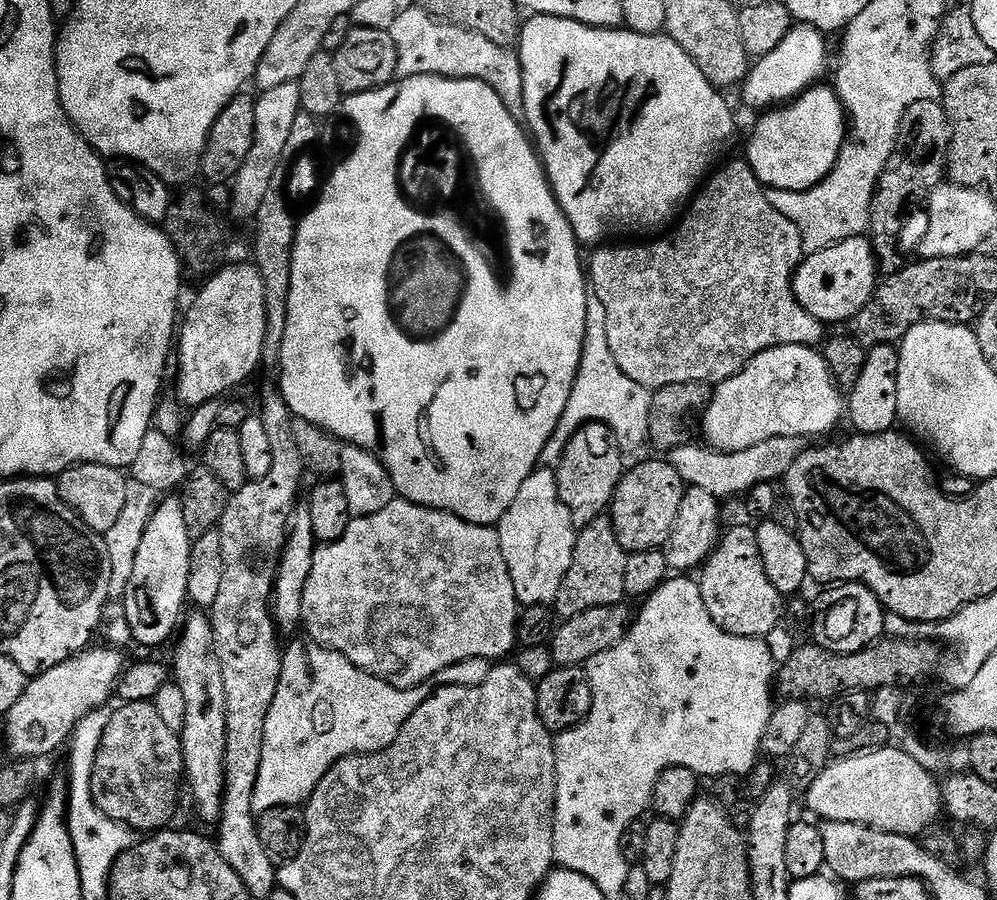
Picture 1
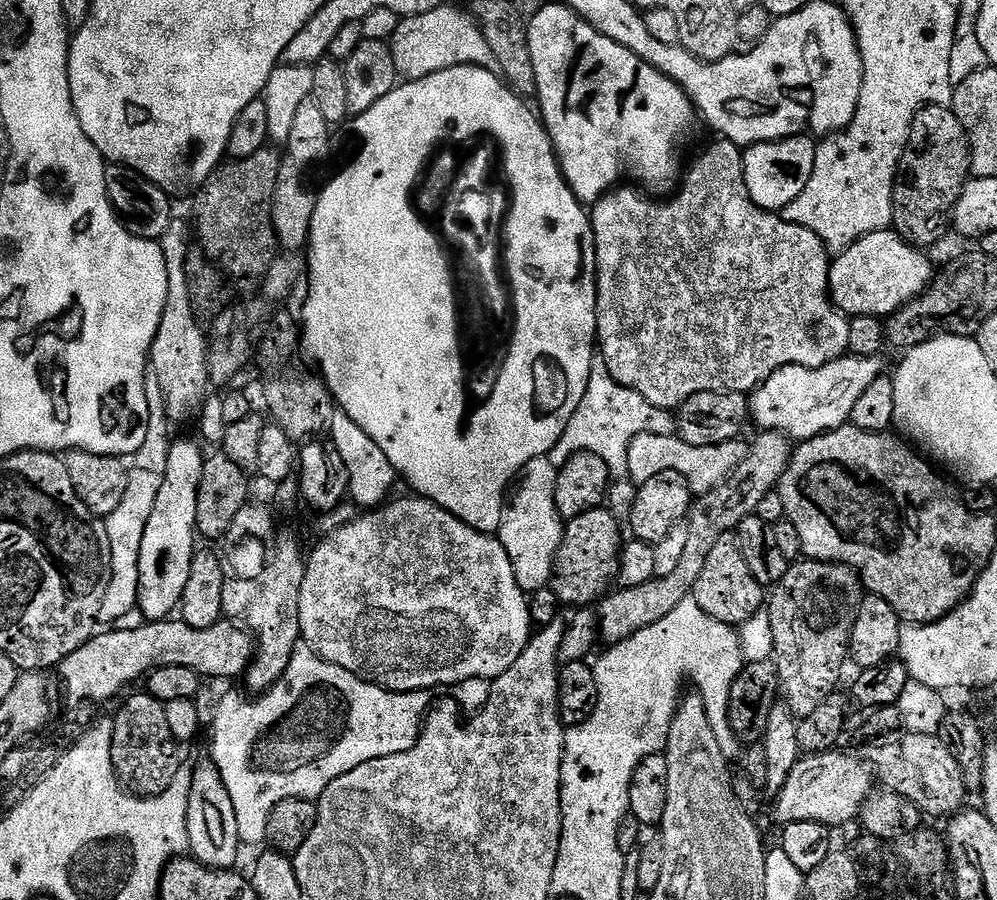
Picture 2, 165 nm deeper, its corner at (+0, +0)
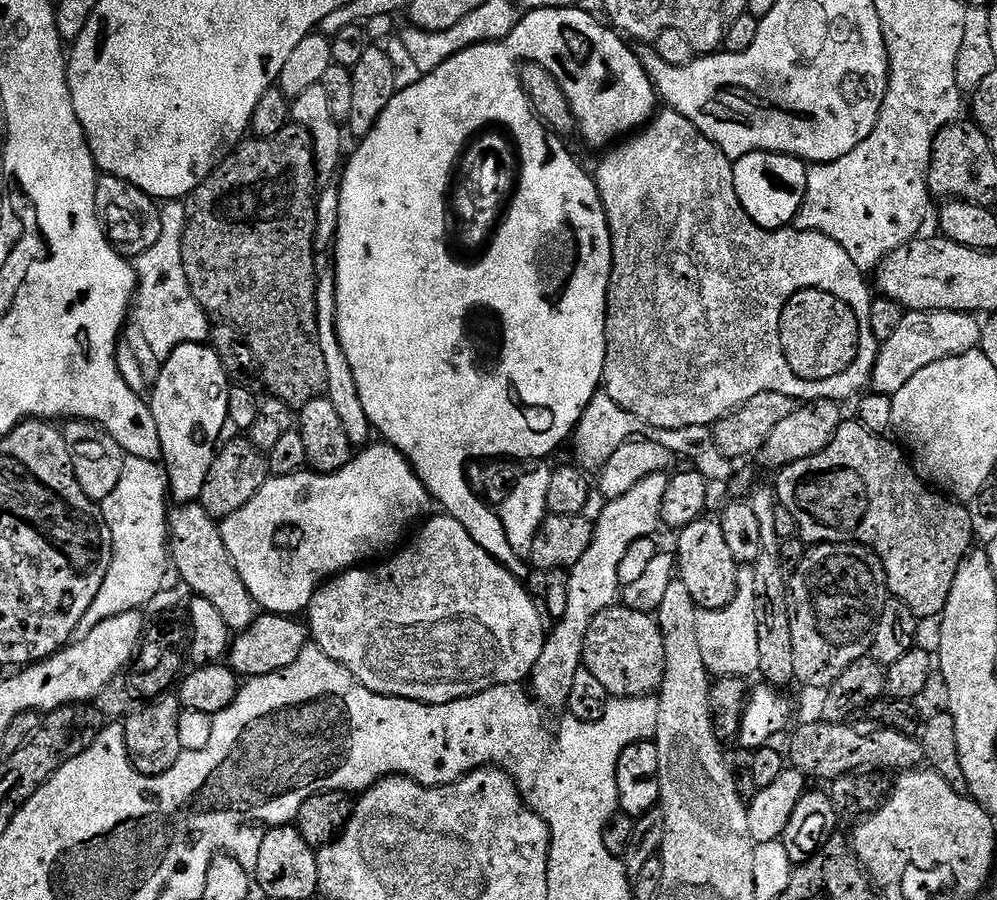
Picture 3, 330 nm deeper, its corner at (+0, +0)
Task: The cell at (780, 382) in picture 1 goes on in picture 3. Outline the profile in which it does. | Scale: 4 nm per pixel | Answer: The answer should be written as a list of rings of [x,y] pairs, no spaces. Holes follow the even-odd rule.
[[[905,311],[902,326],[879,345],[870,381],[871,391],[893,397],[906,386],[906,382],[910,382],[910,378],[914,378],[914,374],[918,374],[918,370],[926,370],[926,366],[934,362],[973,351],[980,343],[981,327],[981,321],[967,312]]]

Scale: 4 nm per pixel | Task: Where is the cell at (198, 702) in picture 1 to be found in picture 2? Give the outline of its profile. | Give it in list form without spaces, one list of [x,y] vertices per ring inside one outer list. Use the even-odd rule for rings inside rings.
[[[204,758],[197,768],[193,767],[191,774],[190,802],[186,814],[191,859],[205,864],[207,868],[235,869],[242,849],[242,837],[238,830],[238,814],[234,814],[234,802],[230,802],[230,790],[226,790],[218,766],[210,758]]]

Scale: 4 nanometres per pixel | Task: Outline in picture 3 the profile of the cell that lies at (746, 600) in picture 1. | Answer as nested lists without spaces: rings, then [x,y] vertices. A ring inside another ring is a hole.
[[[701,518],[690,522],[690,526],[679,529],[674,547],[678,579],[690,590],[690,598],[697,609],[718,611],[728,607],[735,600],[738,590],[738,574],[741,565],[737,564],[734,554],[730,554],[722,526],[715,519]]]

